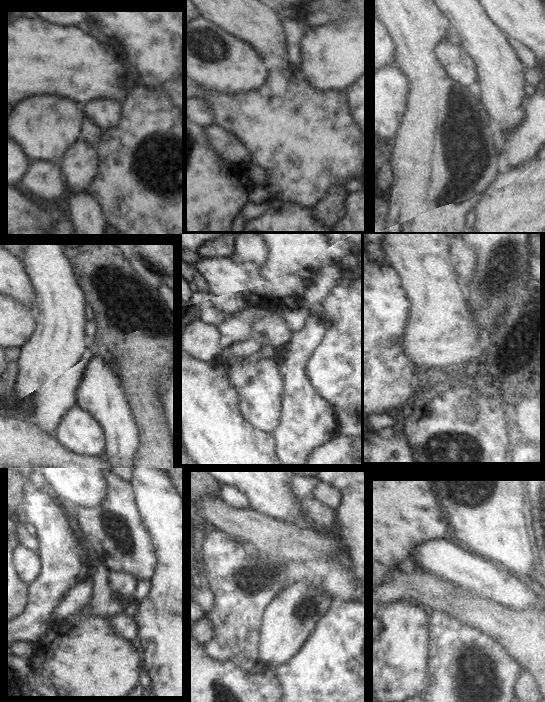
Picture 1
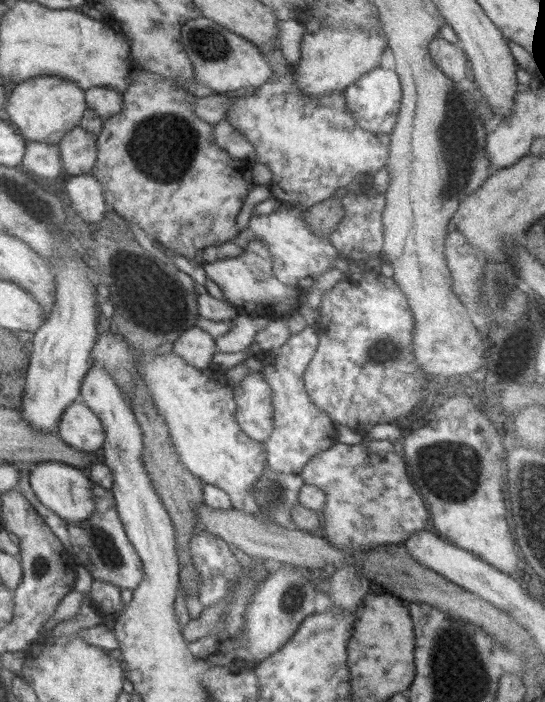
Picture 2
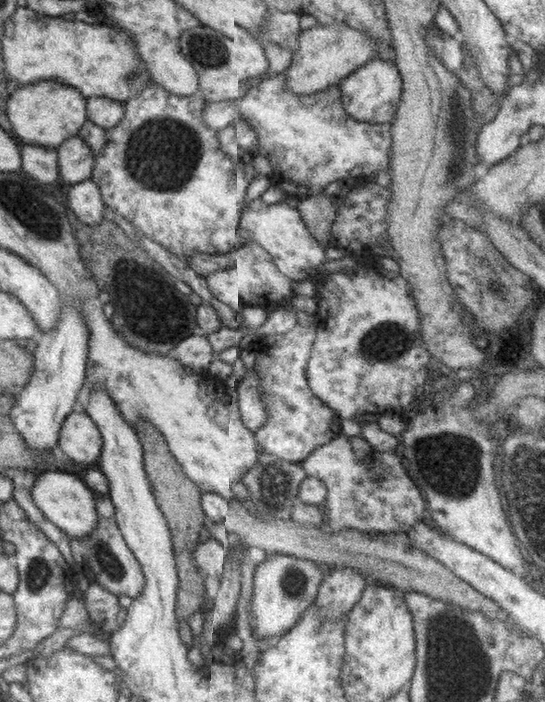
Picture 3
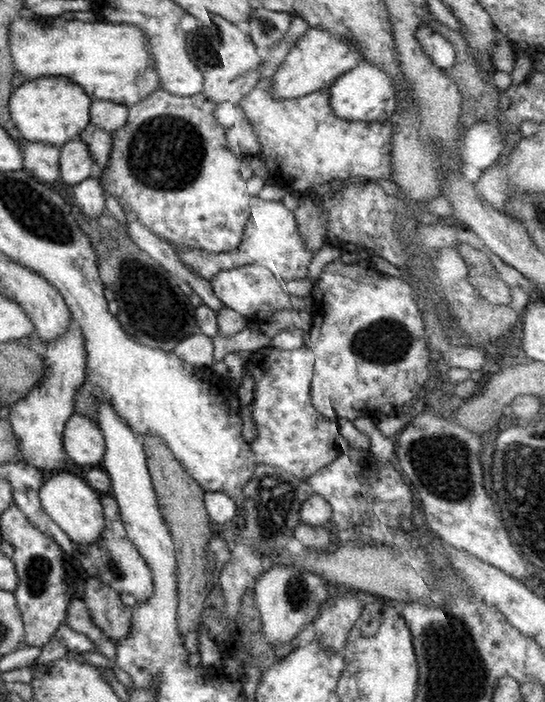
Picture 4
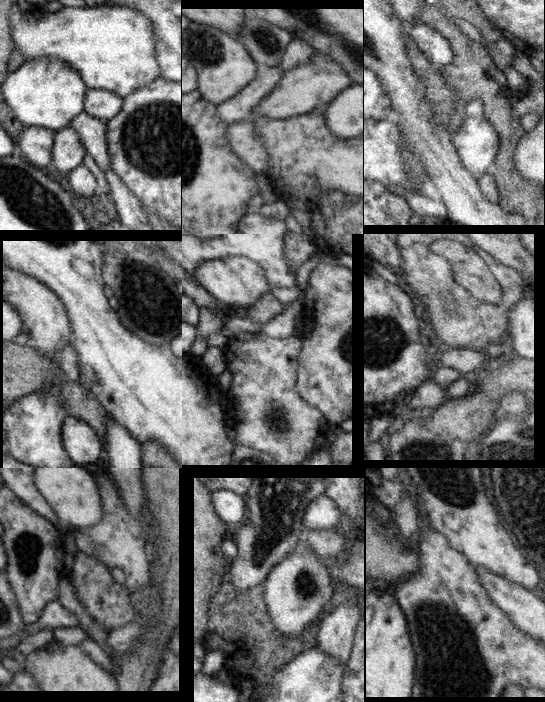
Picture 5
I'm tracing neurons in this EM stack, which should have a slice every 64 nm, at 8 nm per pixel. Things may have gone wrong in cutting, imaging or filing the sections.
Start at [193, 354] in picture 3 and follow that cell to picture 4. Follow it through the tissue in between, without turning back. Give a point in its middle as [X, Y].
[198, 351]

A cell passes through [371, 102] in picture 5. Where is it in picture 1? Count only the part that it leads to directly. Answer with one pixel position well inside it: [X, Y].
[381, 101]

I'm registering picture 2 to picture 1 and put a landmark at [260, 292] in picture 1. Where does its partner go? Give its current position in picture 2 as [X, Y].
[255, 301]

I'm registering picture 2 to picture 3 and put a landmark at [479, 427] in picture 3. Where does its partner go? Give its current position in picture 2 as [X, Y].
[479, 435]

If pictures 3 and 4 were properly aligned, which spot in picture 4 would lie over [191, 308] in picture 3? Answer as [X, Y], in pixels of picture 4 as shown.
[194, 309]

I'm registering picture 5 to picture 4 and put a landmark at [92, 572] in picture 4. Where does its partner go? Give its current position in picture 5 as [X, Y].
[85, 551]

